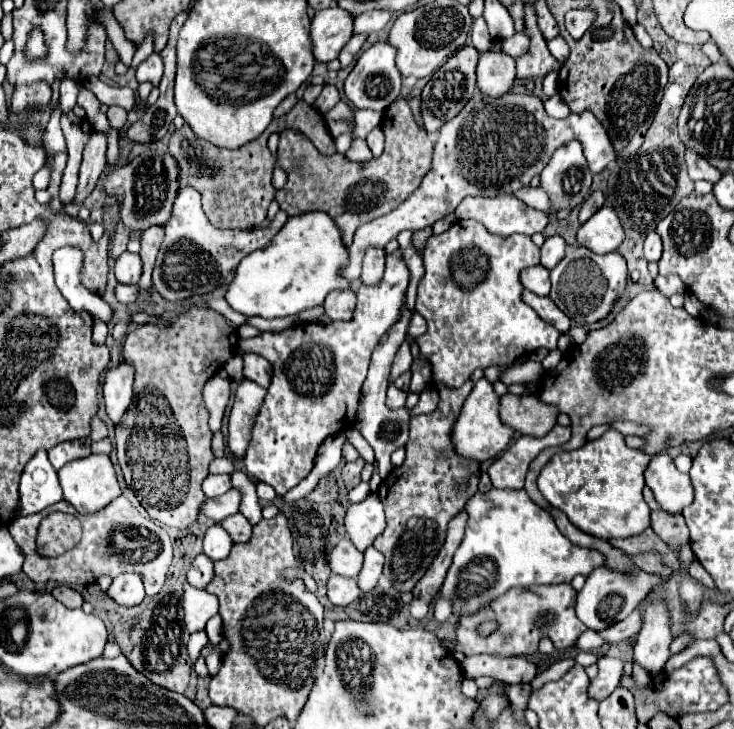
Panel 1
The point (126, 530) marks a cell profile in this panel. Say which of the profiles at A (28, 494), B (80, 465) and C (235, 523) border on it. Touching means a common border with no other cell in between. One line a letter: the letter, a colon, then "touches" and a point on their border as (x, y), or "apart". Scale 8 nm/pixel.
A: touches (38, 512)
B: touches (92, 512)
C: apart

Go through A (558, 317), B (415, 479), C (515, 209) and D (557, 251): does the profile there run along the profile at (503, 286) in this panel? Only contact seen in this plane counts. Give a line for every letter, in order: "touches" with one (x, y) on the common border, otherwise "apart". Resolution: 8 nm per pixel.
A: touches (538, 314)
B: touches (451, 387)
C: touches (492, 232)
D: touches (540, 255)

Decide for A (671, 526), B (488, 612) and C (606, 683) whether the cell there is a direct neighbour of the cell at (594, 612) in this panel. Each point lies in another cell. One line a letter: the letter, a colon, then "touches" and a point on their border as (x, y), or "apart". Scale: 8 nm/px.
A: apart
B: touches (576, 614)
C: apart

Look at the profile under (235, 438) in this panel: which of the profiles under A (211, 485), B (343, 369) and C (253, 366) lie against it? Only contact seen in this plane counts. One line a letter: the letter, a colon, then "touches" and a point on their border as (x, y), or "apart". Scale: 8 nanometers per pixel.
A: apart
B: touches (254, 422)
C: touches (255, 382)

